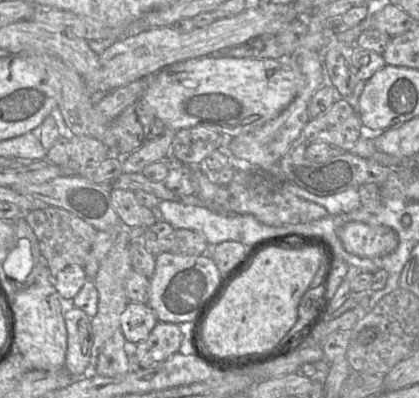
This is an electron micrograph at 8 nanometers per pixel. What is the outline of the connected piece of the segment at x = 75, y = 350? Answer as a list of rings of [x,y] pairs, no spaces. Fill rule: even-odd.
[[[77,307],[65,313],[67,352],[65,368],[74,377],[82,377],[90,363],[94,341],[92,318]]]

